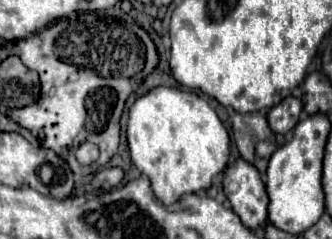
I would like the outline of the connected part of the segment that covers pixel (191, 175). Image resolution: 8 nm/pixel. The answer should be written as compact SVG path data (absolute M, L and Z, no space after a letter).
M152 87L142 97L138 97L128 111L128 147L136 169L152 181L152 189L160 201L176 201L184 193L196 193L212 185L212 177L224 171L230 159L230 137L216 111L196 93L182 91L176 87Z

